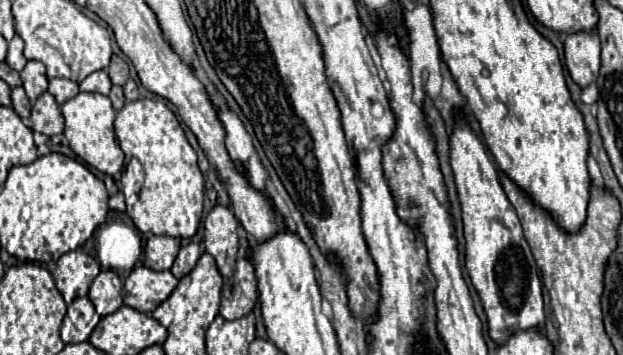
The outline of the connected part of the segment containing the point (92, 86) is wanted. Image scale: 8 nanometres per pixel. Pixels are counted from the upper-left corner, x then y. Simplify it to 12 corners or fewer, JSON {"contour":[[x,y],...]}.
{"contour":[[94,71],[80,83],[80,91],[110,93],[110,77]]}

